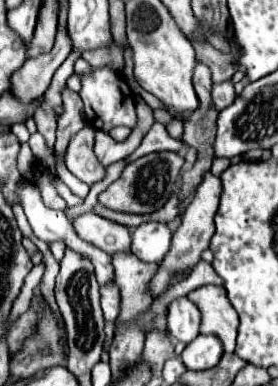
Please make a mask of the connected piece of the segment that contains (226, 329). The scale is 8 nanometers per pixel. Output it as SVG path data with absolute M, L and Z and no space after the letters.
M202 286L188 294L202 314L200 334L214 334L222 340L226 352L234 352L238 334L238 314L234 312L230 300L226 300L226 290L222 286Z

